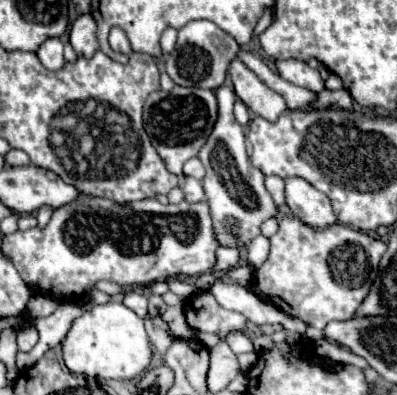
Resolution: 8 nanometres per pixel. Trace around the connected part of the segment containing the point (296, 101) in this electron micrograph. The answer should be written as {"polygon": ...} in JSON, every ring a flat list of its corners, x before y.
{"polygon":[[240,50,240,52,238,52,238,60,244,62,268,88,272,88,274,92,278,92,278,94,286,100,288,108,292,108,292,110,304,110,304,112,314,112,314,110,318,110,318,108,314,106,314,102,316,102,316,98,318,98,316,92,306,90,306,88,300,88,300,86,294,86,294,84,282,80,278,74,274,74,274,72,262,62,260,56,256,56,256,54,252,54,252,52,246,52,246,50]]}

